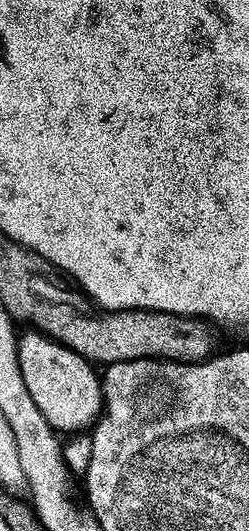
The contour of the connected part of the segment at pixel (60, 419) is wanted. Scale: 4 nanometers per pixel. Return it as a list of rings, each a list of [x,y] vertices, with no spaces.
[[[38,330],[24,332],[27,333],[24,336],[22,333],[17,340],[21,378],[25,378],[25,386],[29,394],[33,394],[33,402],[37,402],[37,410],[45,414],[45,422],[49,422],[49,426],[56,430],[64,428],[67,434],[90,429],[103,411],[100,373],[91,361],[52,340],[50,336]]]

